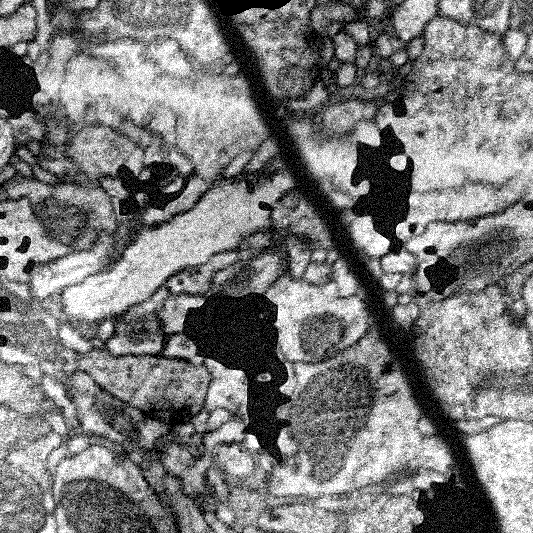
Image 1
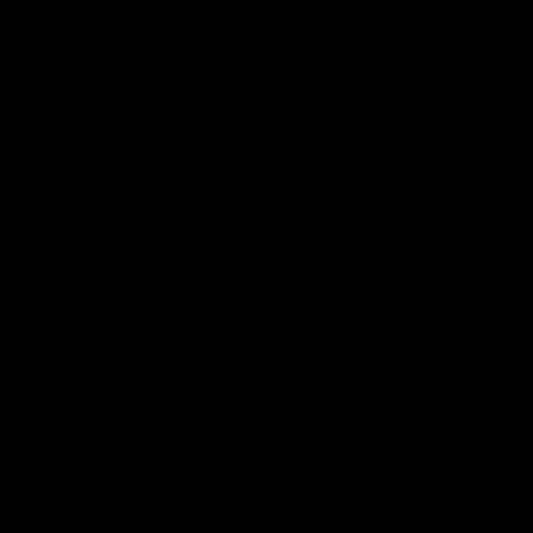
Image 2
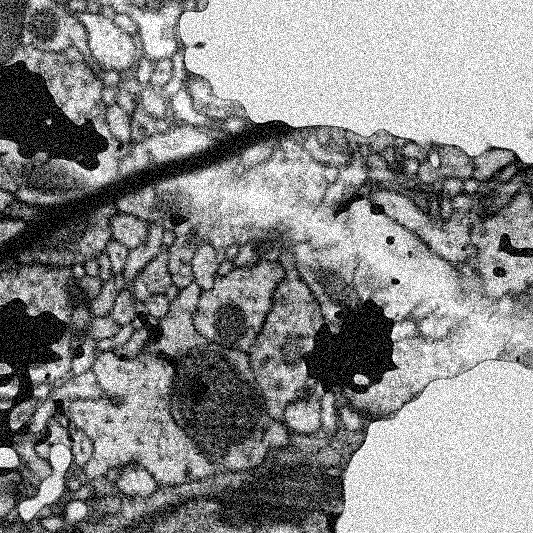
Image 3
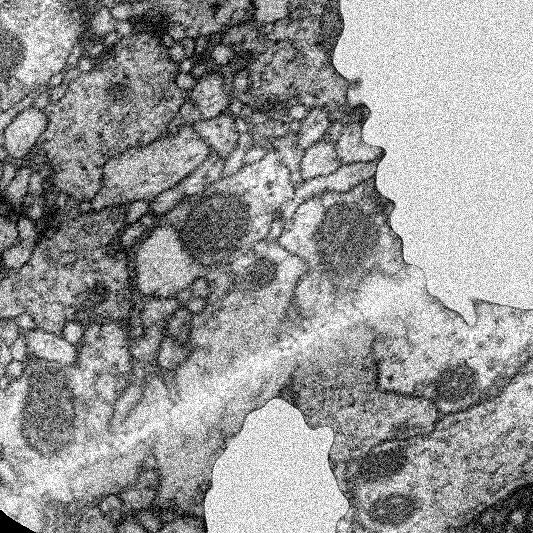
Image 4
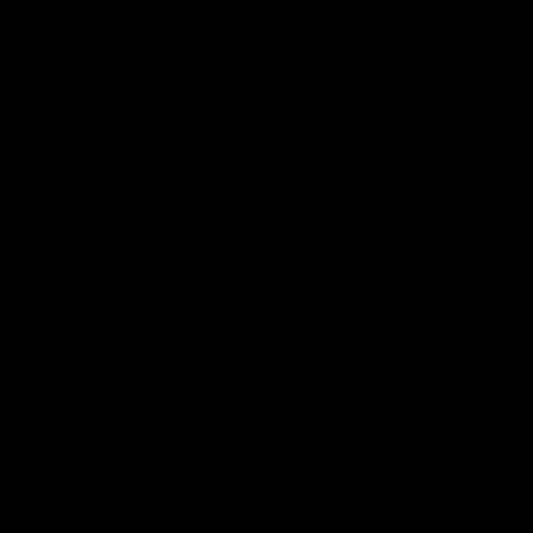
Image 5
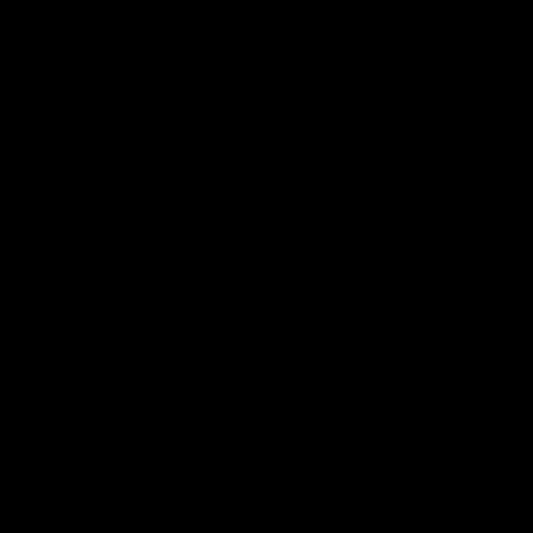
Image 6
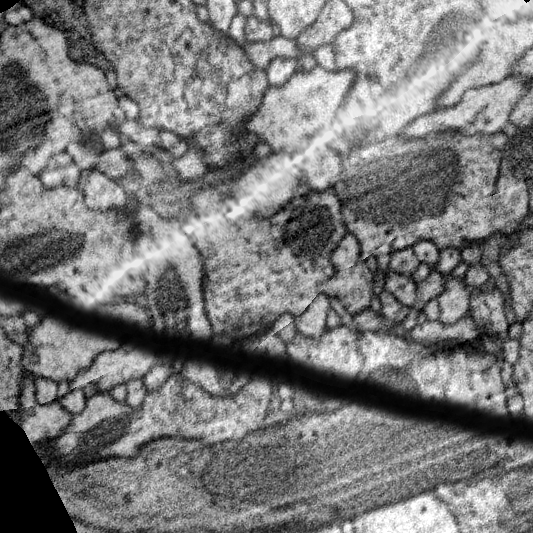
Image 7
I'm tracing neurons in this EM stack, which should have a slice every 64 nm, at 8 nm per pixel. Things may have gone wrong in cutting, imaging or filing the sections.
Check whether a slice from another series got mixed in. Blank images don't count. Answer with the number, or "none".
4

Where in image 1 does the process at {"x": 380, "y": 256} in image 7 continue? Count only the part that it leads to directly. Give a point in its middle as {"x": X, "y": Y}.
{"x": 397, "y": 261}

